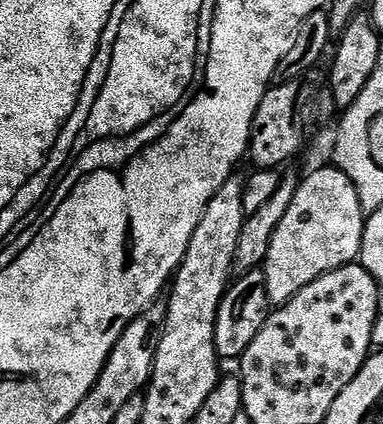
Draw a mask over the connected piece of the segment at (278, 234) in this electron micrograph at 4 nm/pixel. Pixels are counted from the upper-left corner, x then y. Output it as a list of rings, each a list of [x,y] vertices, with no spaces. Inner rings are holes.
[[[327,164],[319,170],[312,171],[299,186],[296,186],[292,200],[288,204],[288,212],[284,212],[284,220],[280,220],[272,236],[272,244],[268,248],[268,256],[264,263],[266,297],[275,307],[284,306],[288,300],[292,300],[292,296],[296,296],[296,292],[300,292],[300,288],[312,284],[312,280],[341,266],[351,265],[362,252],[366,219],[360,196],[352,180],[348,180],[348,176],[344,176],[342,170],[333,164]]]

